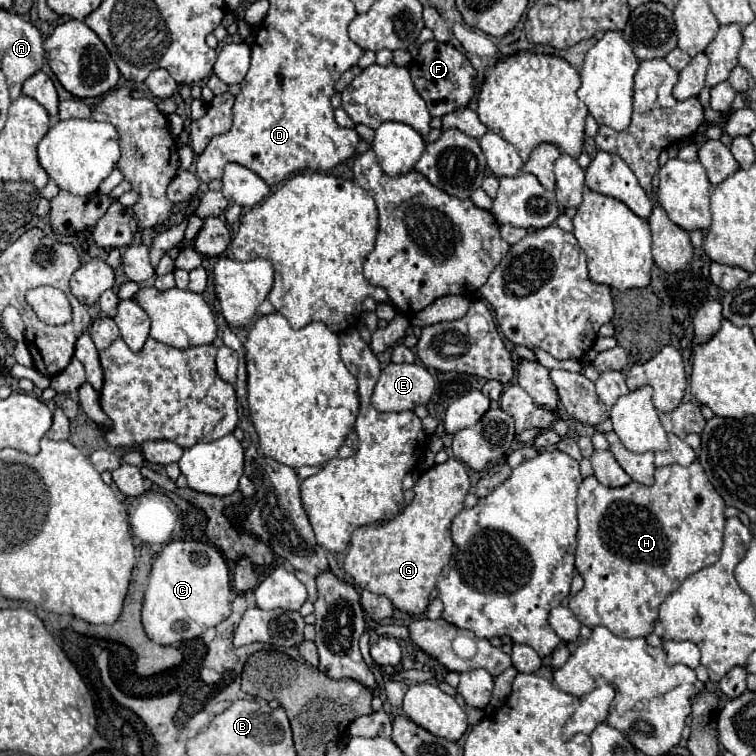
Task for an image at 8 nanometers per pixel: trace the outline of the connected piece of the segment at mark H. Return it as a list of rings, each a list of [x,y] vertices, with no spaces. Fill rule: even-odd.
[[[693,461],[689,467],[681,467],[677,463],[655,467],[651,487],[631,481],[629,485],[613,489],[601,485],[595,477],[587,477],[579,487],[577,507],[579,533],[575,567],[585,585],[575,597],[571,597],[569,609],[581,621],[581,625],[603,625],[619,637],[647,637],[653,633],[659,605],[667,599],[667,595],[677,591],[689,575],[713,565],[721,555],[725,501],[709,483],[699,461]]]

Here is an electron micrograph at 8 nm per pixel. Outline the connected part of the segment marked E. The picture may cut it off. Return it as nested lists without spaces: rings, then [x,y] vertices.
[[[389,363],[373,389],[371,403],[377,411],[407,411],[423,405],[435,393],[435,379],[423,365]]]

